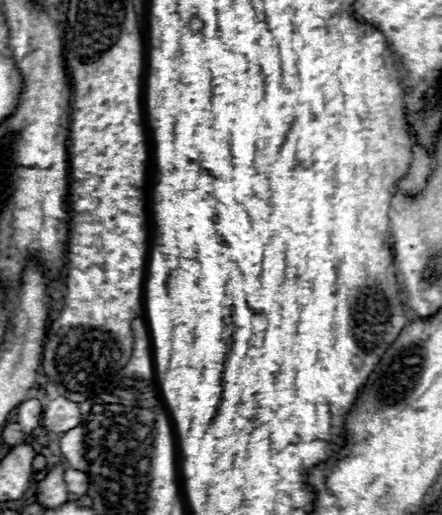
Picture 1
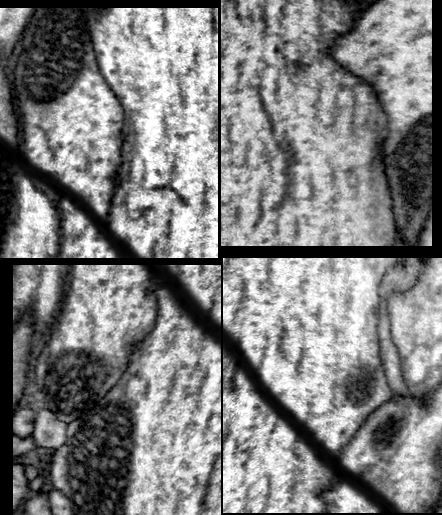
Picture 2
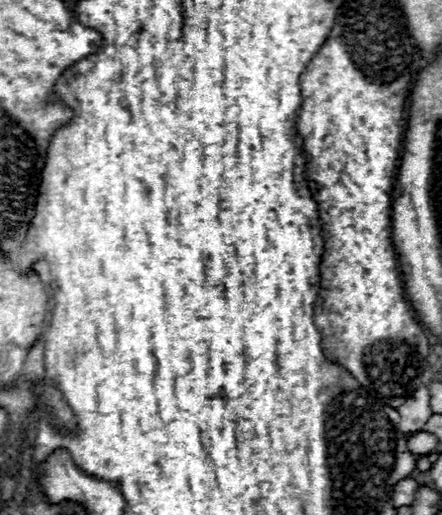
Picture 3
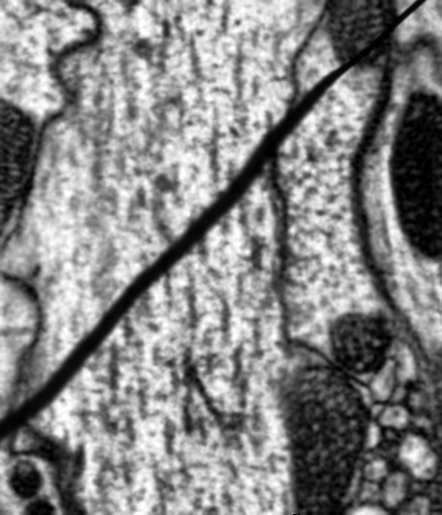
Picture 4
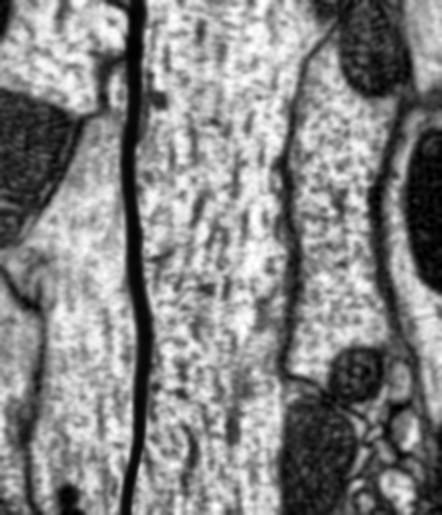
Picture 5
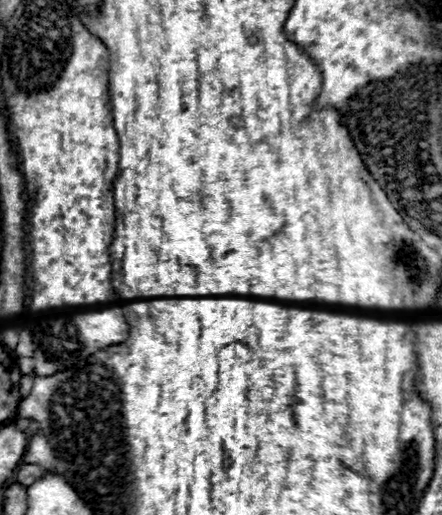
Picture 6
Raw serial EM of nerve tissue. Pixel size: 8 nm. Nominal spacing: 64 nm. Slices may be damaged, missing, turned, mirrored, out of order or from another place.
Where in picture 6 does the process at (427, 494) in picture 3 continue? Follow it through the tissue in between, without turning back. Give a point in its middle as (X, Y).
(14, 503)

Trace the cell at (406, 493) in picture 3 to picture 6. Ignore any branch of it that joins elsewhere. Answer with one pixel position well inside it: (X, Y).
(28, 473)

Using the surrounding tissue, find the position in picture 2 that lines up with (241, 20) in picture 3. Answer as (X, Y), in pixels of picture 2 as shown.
(180, 57)

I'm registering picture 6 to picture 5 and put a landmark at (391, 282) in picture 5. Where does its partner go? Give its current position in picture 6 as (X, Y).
(27, 288)

